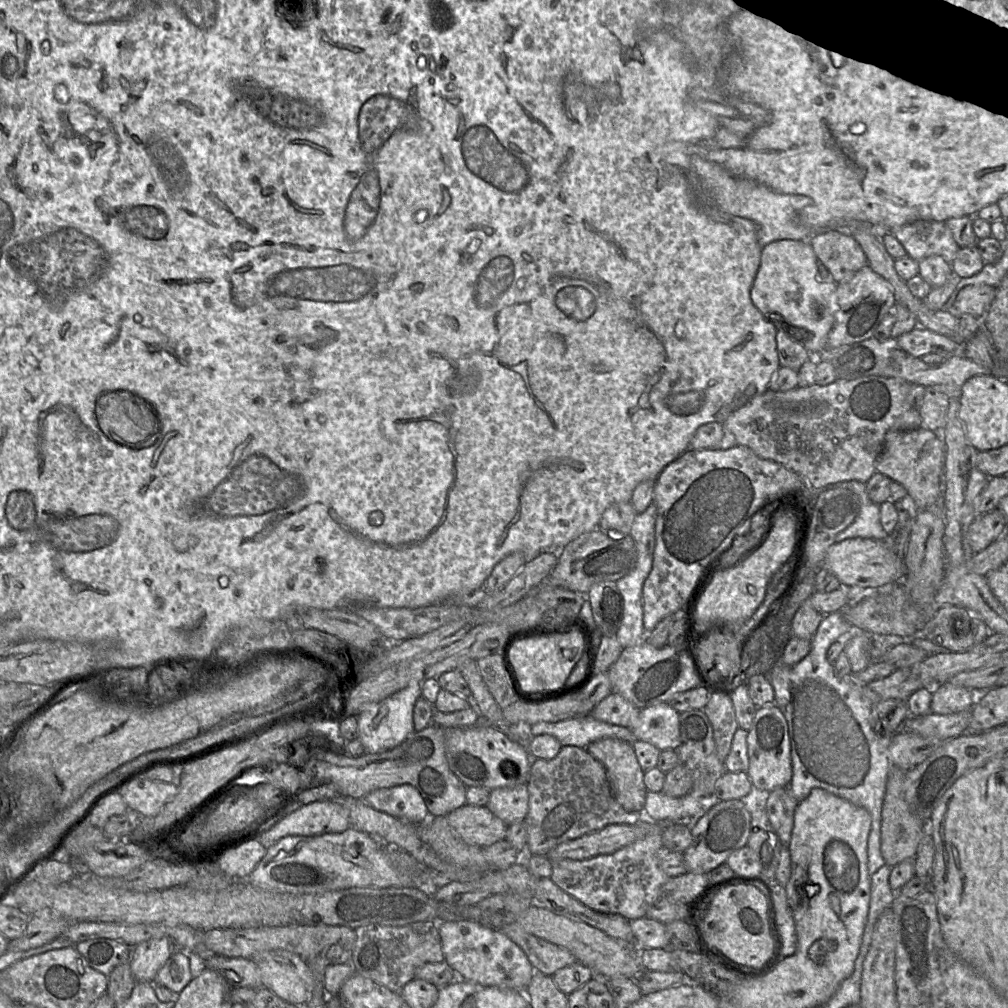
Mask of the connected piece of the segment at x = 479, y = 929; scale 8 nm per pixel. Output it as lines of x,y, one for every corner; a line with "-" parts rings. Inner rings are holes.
472,920
438,922
444,962
456,973
458,979
482,986
493,986
514,991
527,989
534,973
534,967
523,950
499,929
481,925

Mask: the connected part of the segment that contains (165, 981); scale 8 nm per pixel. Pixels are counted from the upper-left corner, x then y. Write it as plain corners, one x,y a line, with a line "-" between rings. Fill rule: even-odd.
173,952
157,972
153,984
162,985
171,992
180,993
191,980
189,958
180,952

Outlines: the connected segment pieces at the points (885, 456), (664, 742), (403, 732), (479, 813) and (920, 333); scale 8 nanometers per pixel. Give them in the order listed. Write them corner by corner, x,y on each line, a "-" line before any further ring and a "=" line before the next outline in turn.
924,426
909,431
894,430
886,434
875,468
876,472
903,485
917,511
921,511
928,509
940,495
945,456
944,430
936,433
=
668,702
642,708
632,729
636,740
654,745
660,751
676,749
680,744
679,712
=
410,683
406,688
388,696
380,702
366,706
357,714
358,739
365,754
380,753
401,744
414,730
413,710
421,692
422,683
=
466,804
445,817
453,831
469,846
488,847
503,840
508,828
486,806
=
917,326
896,340
903,350
917,358
927,354
939,354
945,359
956,356
965,357
965,343
956,343
947,336
921,326

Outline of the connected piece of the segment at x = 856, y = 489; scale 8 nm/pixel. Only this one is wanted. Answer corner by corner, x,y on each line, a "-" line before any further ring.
843,481
828,485
821,490
842,487
853,491
859,498
860,510
855,520
835,537
835,542
842,542
851,538
869,538
884,540
889,535
884,531
880,522
879,505
872,502
866,492
865,483
858,481

